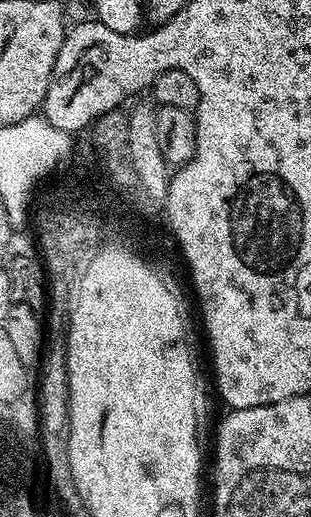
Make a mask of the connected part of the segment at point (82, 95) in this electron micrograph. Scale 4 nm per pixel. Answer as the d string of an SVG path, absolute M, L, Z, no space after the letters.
M96 18L85 20L68 29L65 41L59 49L55 60L54 72L50 78L50 88L47 90L43 105L44 119L50 120L54 126L63 131L76 134L80 128L88 129L101 115L113 109L120 109L124 100L137 96L141 91L148 89L151 84L150 77L158 71L159 66L153 61L149 52L140 52L137 49L138 37L133 34L116 32L111 26L103 26L103 22Z

